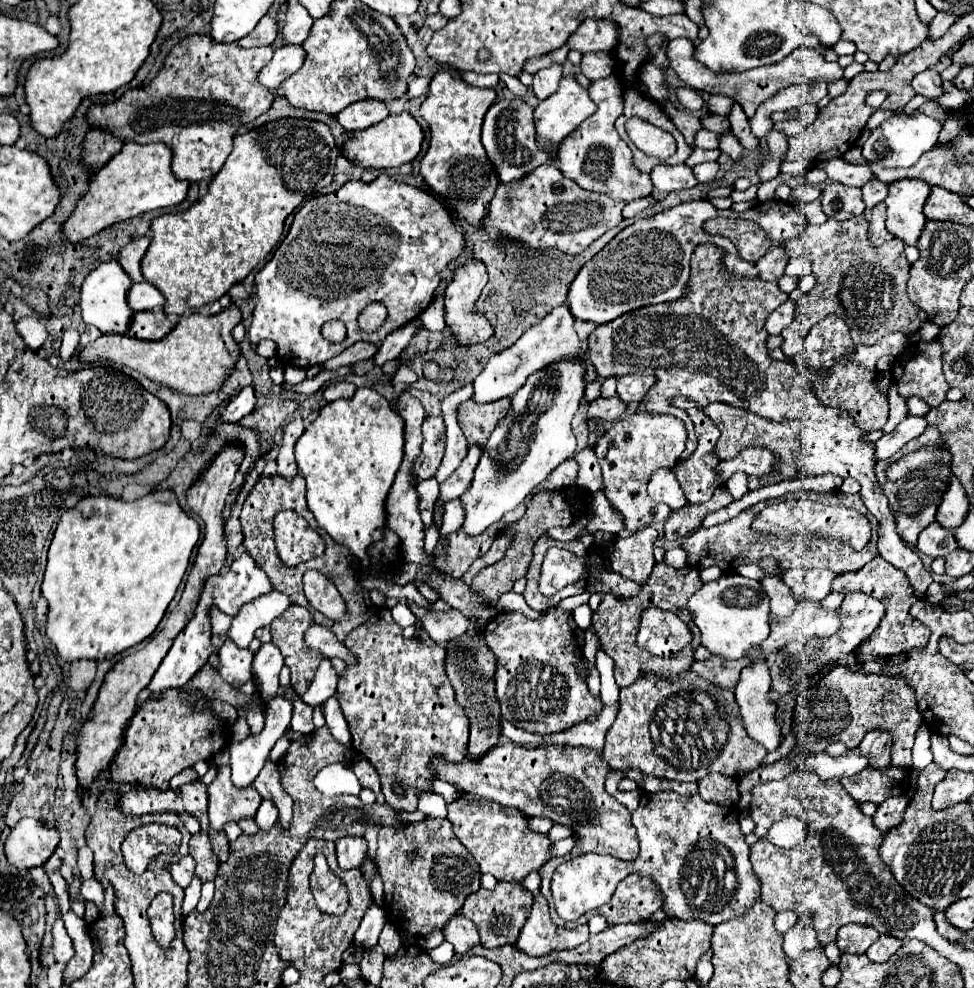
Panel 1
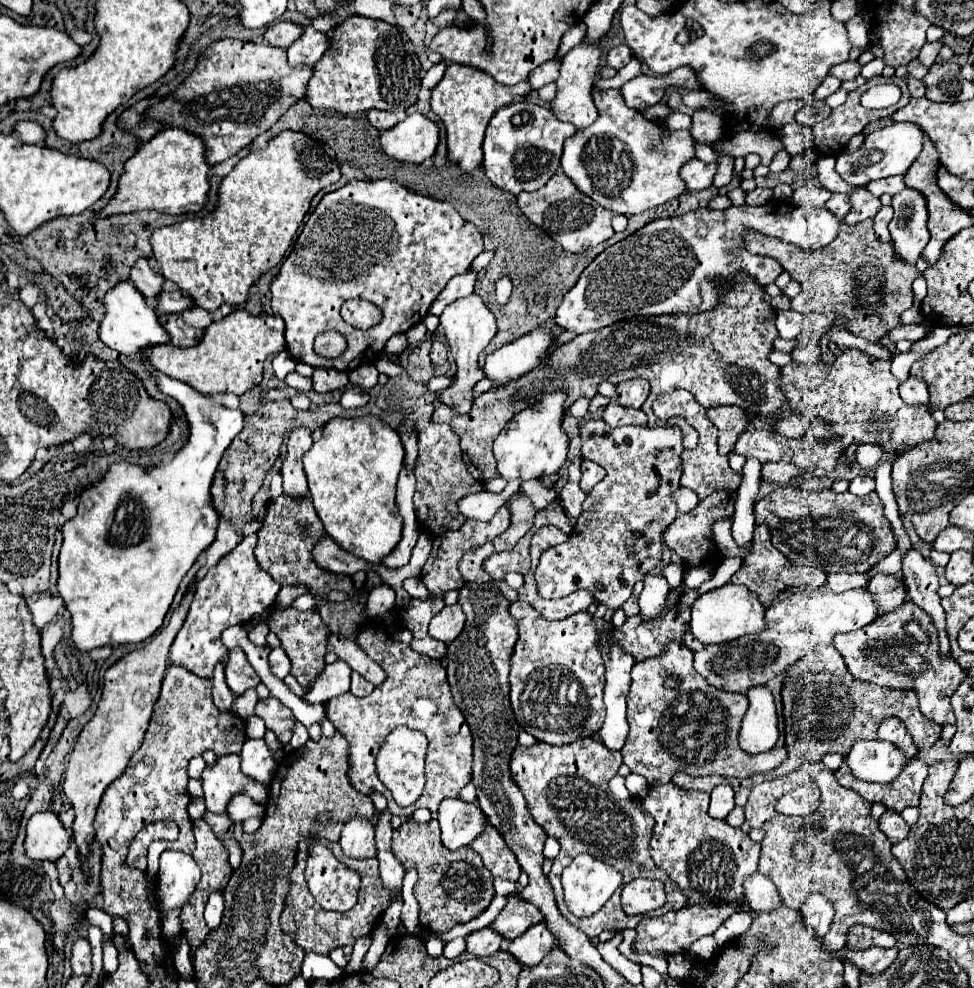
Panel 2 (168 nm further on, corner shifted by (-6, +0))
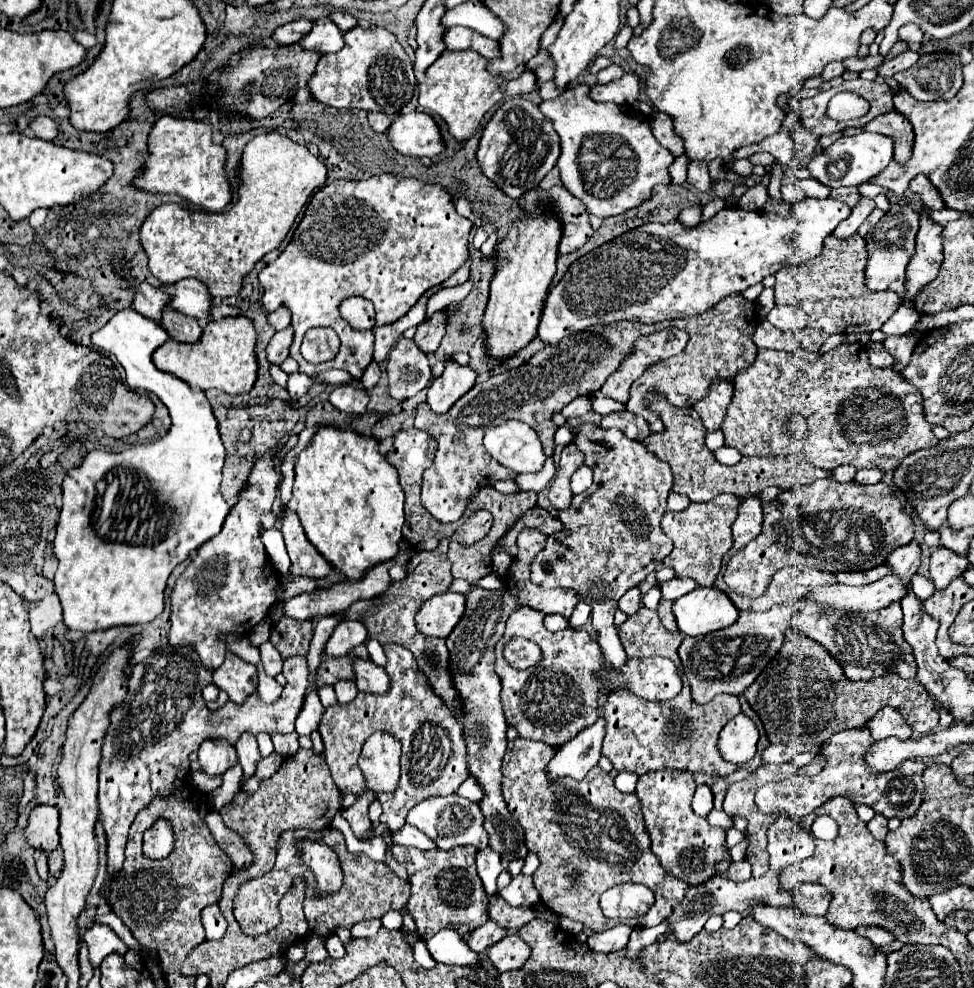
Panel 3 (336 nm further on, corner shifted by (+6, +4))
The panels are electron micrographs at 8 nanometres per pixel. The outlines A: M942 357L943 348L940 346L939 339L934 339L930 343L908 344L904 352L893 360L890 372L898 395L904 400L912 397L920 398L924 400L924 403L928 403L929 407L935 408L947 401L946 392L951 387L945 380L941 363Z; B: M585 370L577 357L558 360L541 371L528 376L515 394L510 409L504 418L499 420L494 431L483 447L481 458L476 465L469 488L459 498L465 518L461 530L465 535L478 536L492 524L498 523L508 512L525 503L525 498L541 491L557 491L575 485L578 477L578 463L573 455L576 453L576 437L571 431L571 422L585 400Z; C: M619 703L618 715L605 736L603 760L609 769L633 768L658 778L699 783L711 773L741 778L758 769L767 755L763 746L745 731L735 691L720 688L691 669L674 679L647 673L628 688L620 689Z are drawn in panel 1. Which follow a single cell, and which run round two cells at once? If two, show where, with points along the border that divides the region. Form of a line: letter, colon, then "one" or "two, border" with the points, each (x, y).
A: one
B: two, border (572, 457), (561, 463), (533, 492)
C: one

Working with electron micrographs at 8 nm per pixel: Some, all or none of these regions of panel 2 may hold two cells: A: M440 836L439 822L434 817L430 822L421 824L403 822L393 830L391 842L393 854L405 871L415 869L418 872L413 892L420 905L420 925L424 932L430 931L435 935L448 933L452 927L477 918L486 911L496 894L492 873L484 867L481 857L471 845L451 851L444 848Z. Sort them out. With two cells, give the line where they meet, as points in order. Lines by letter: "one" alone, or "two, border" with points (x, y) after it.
A: one

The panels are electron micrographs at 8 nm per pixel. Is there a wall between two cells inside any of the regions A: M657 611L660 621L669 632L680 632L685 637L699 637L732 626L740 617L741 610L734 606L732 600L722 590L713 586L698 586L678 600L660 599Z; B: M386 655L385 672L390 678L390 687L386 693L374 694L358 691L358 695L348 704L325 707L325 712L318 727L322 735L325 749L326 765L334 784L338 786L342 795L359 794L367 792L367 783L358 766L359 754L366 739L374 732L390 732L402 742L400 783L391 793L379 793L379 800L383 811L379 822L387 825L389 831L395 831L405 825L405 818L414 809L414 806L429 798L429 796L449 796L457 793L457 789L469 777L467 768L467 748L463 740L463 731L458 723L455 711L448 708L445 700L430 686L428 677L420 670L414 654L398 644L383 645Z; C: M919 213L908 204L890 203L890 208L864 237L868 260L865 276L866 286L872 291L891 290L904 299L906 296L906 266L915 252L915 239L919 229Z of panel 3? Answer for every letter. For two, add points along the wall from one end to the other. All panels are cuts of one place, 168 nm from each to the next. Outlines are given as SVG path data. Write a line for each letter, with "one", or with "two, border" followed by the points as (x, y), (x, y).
A: two, border (673, 601), (671, 611), (680, 631)
B: one
C: one

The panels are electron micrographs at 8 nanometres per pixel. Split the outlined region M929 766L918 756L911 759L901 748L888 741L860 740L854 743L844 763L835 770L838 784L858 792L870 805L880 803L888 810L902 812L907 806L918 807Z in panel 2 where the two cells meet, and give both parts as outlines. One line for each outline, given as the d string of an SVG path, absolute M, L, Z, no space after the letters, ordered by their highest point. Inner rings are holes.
M874 739L854 743L844 762L859 780L888 783L895 780L910 761L911 758L905 756L901 748L888 741Z
M917 756L892 782L870 783L856 778L844 762L835 770L834 777L838 784L858 792L870 805L880 803L886 809L900 813L907 806L918 807L928 769L928 764Z

